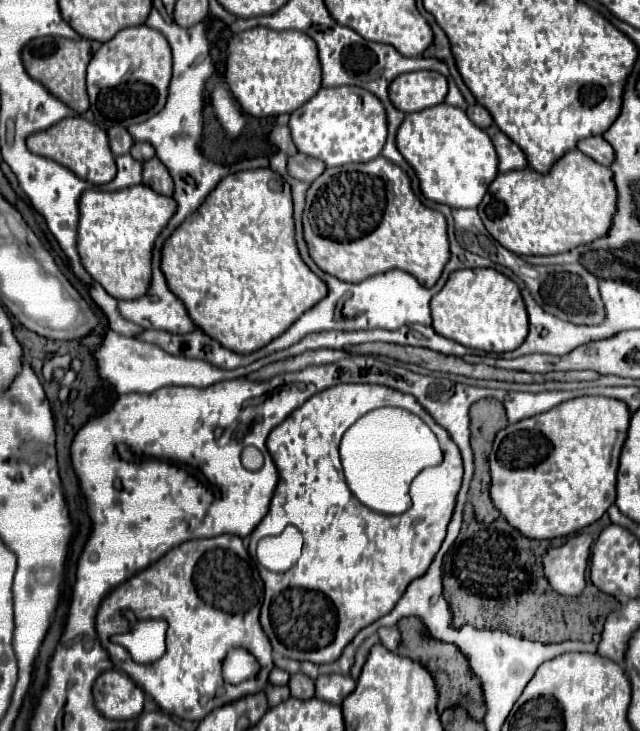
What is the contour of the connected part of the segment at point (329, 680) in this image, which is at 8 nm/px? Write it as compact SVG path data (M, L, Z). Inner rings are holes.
M325 674L315 680L315 696L319 700L341 704L355 688L355 680L345 674Z

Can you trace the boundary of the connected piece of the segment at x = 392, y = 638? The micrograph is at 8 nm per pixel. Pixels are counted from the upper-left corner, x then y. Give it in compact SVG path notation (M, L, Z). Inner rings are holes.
M389 626L389 628L379 628L377 630L379 638L381 638L381 644L385 648L389 648L391 652L397 650L397 644L399 644L399 630L395 626Z

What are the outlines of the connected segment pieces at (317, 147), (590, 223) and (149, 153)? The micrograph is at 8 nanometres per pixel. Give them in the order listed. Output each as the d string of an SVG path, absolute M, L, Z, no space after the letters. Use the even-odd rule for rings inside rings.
M355 86L321 88L311 100L291 112L289 118L289 130L297 150L321 160L327 168L377 158L385 146L385 124L381 100Z
M571 150L565 152L547 174L537 174L531 168L499 174L493 180L493 184L489 184L487 194L477 206L477 212L487 232L509 252L519 256L529 256L529 254L545 256L545 254L567 252L579 244L587 244L593 242L595 238L601 238L605 230L609 232L615 202L617 202L617 190L609 174L609 168L595 164L595 160L581 154L579 150Z
M135 142L131 146L131 156L135 160L139 160L139 162L145 162L145 160L151 160L155 156L155 152L153 152L151 144L147 144L147 142Z

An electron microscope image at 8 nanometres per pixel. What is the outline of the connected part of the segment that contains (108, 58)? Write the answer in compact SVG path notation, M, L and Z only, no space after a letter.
M131 26L105 42L87 66L89 110L99 124L137 124L157 114L167 100L171 80L171 48L165 36L149 26Z

